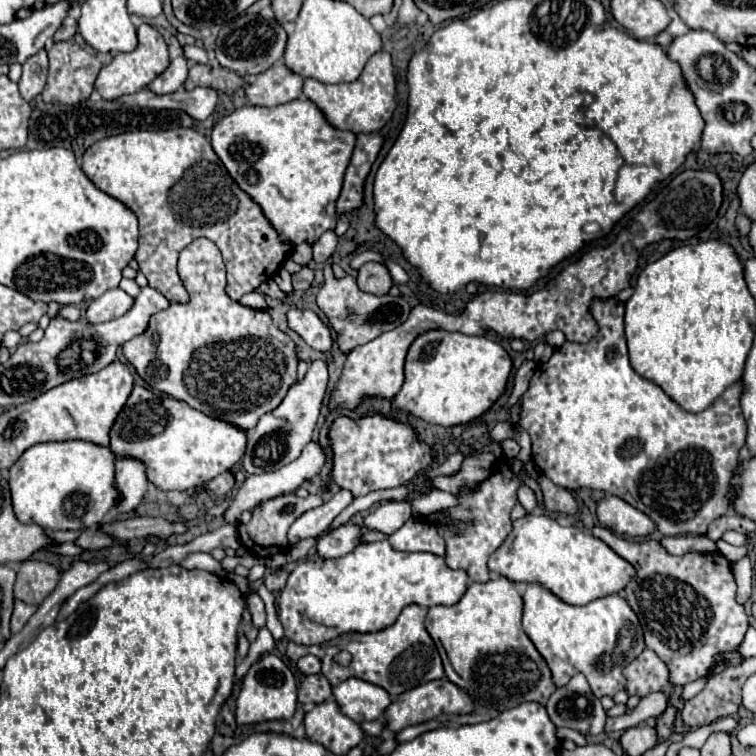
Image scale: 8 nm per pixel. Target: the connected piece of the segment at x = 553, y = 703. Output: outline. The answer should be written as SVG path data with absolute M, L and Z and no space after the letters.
M575 675L565 687L559 687L545 709L557 727L571 727L585 735L599 735L605 729L607 713L583 675Z

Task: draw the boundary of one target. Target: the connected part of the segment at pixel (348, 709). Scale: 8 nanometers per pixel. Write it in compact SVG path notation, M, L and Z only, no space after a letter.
M361 679L343 681L333 687L333 695L341 711L357 723L379 719L391 705L391 697L383 691L383 687L375 687L373 683Z

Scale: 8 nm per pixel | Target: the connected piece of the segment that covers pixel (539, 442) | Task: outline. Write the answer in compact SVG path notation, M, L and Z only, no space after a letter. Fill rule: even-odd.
M595 299L595 303L591 305L591 315L595 319L599 319L599 333L597 337L593 337L589 343L569 343L565 341L559 349L555 349L553 357L539 365L533 373L533 379L529 383L527 393L523 395L523 403L521 403L521 427L531 435L533 441L533 463L539 467L539 471L549 477L555 485L565 487L565 489L599 489L611 495L621 497L623 501L627 501L629 505L633 505L635 509L643 511L647 517L651 517L651 521L657 525L657 529L667 535L667 537L675 537L675 535L705 535L707 527L711 521L715 521L717 517L725 515L729 511L729 499L731 499L731 479L735 475L735 467L737 467L737 455L739 449L745 445L745 435L747 435L747 427L745 427L745 419L741 413L741 393L743 393L743 383L737 381L733 385L729 385L721 397L717 397L717 401L713 405L709 405L705 411L701 413L689 413L683 407L679 407L659 385L655 385L653 381L647 381L645 377L637 375L633 371L633 367L629 365L629 357L627 357L627 345L625 345L625 335L623 335L623 305L615 303L615 299L609 301L599 301Z

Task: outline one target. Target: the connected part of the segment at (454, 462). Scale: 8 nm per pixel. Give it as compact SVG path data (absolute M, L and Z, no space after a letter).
M459 452L452 454L439 467L430 468L426 472L425 476L427 478L433 479L433 478L435 478L436 476L439 476L439 475L455 474L457 471L460 470L461 464L462 464L464 459L465 459L465 457Z

